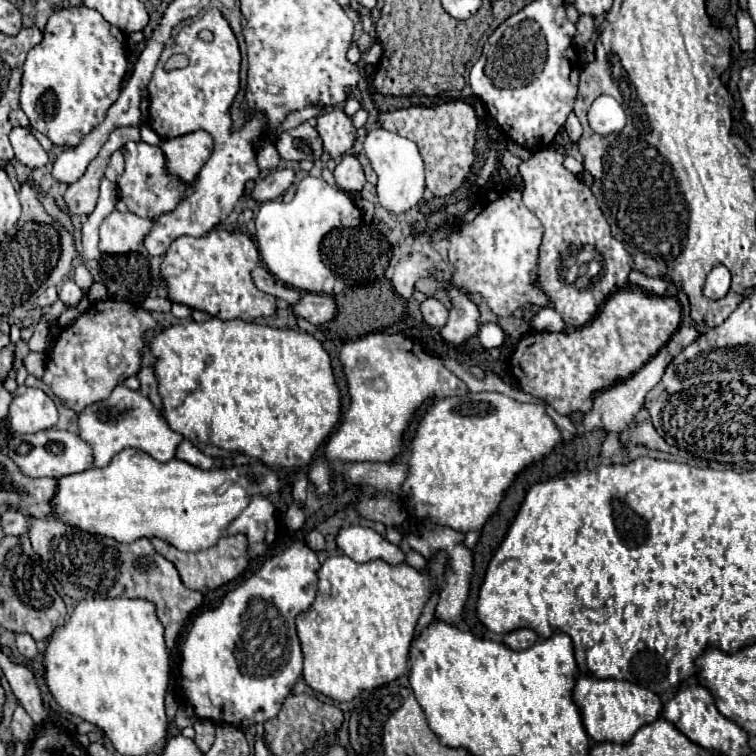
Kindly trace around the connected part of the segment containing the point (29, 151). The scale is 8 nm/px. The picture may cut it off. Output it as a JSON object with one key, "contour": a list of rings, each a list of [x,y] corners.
{"contour":[[[14,127],[10,133],[10,143],[14,147],[16,159],[22,165],[36,169],[36,167],[44,167],[48,163],[48,153],[42,149],[42,145],[36,141],[36,137],[28,129]]]}

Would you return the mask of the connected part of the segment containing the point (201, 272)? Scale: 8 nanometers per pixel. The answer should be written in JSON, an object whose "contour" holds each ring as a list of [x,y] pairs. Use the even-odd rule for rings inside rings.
{"contour":[[[214,229],[202,237],[176,239],[164,261],[160,275],[164,277],[174,303],[188,305],[198,311],[206,311],[220,319],[244,319],[254,321],[258,317],[272,317],[276,313],[276,299],[258,291],[252,283],[250,271],[260,263],[256,243],[244,233],[228,233],[226,229]]]}

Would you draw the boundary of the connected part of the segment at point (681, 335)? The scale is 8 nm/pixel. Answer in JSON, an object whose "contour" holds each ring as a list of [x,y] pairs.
{"contour":[[[680,327],[674,335],[672,335],[672,339],[658,351],[658,355],[654,355],[642,369],[638,369],[630,379],[626,379],[626,381],[620,381],[618,385],[614,385],[614,387],[610,387],[610,389],[606,389],[606,391],[602,391],[600,395],[596,395],[594,397],[594,405],[592,405],[592,409],[588,411],[588,413],[584,413],[584,429],[586,431],[594,431],[594,429],[600,429],[600,427],[604,427],[606,431],[624,431],[630,423],[632,423],[632,419],[636,417],[636,413],[638,413],[638,409],[644,405],[644,399],[646,399],[646,395],[648,395],[648,391],[652,391],[652,387],[656,387],[656,383],[660,383],[660,379],[662,379],[662,375],[664,375],[664,371],[666,371],[666,367],[668,367],[668,363],[684,349],[684,347],[688,347],[690,343],[694,343],[696,339],[698,339],[698,327]]]}

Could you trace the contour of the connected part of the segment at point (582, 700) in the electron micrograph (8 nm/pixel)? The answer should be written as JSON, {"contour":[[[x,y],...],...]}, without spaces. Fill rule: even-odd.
{"contour":[[[578,675],[574,685],[574,703],[580,707],[582,723],[586,727],[586,733],[592,741],[614,741],[614,743],[626,743],[632,739],[632,735],[646,723],[652,723],[662,703],[658,695],[650,689],[642,689],[628,681],[614,681],[614,679],[594,679],[590,675]]]}

